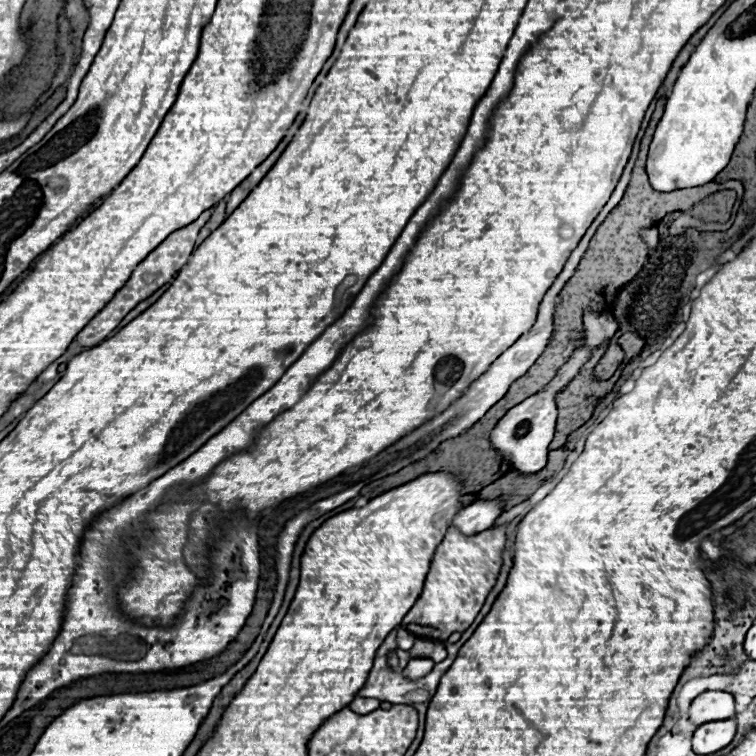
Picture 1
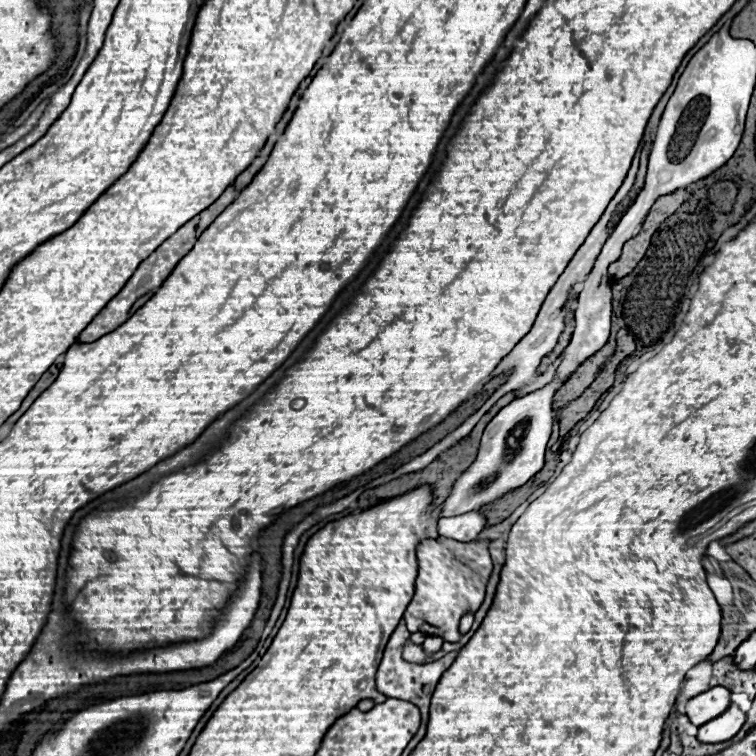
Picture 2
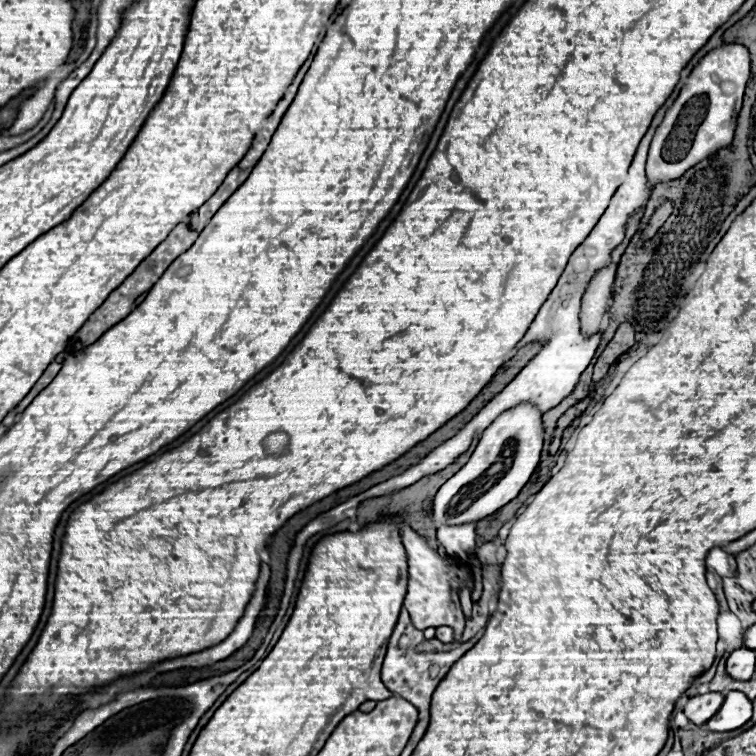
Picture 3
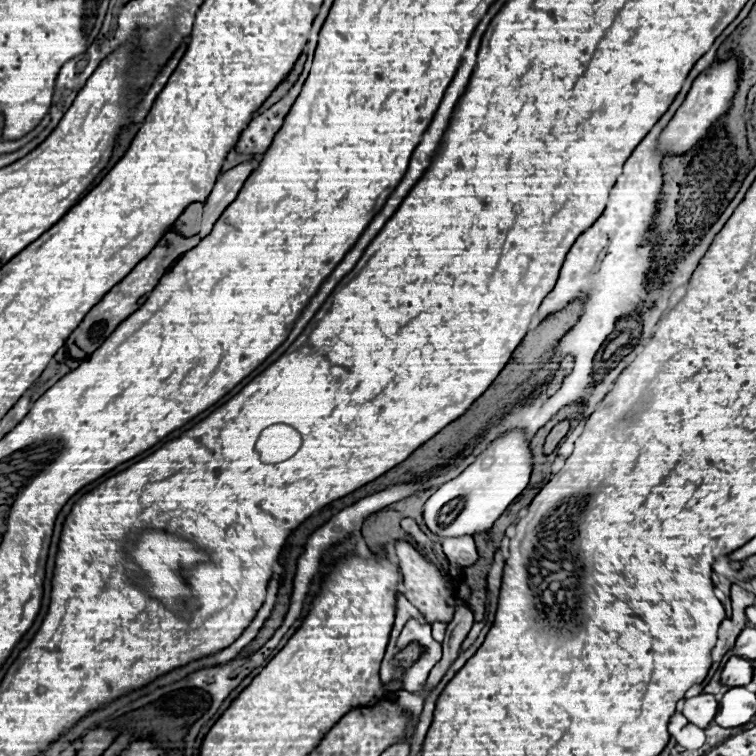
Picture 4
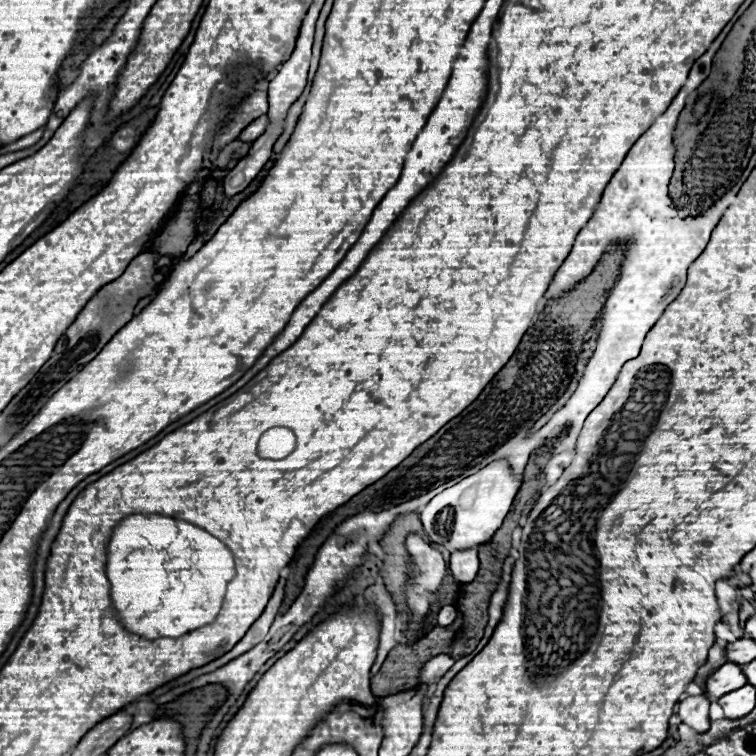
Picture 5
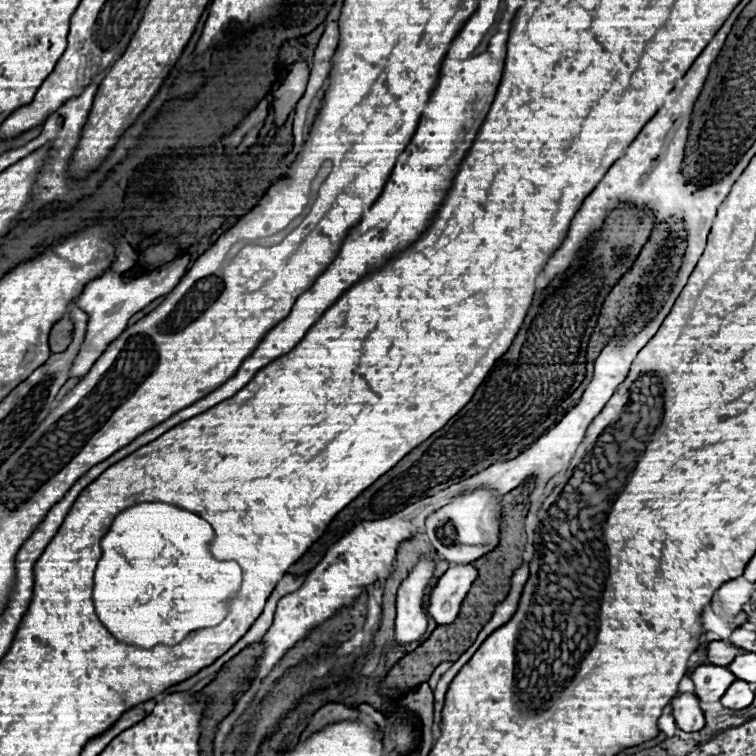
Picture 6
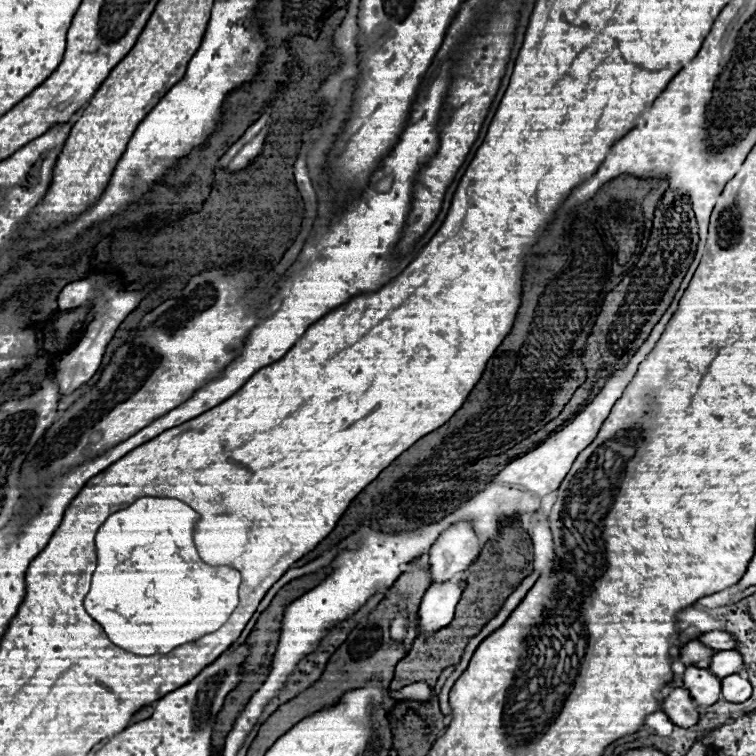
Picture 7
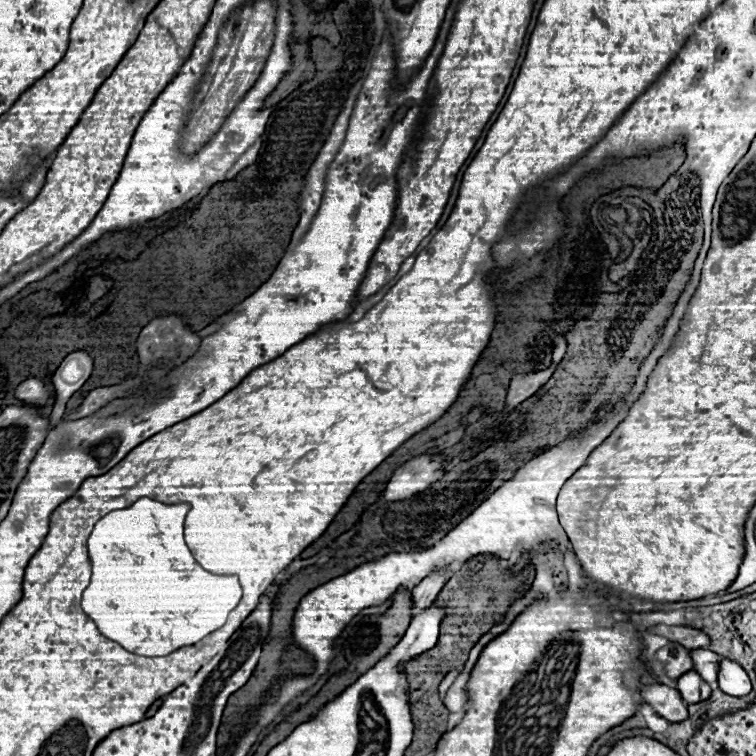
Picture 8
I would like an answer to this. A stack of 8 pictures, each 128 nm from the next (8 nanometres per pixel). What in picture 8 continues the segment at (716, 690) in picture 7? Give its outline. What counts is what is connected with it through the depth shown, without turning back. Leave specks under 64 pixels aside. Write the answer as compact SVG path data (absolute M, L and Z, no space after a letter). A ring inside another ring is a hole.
M694 670L682 674L682 676L678 678L678 686L676 686L676 688L678 688L678 692L682 694L682 698L684 698L686 704L704 702L704 700L708 700L710 694L712 694L712 686L710 686L708 682L704 682L704 680L700 678L700 674L694 672Z

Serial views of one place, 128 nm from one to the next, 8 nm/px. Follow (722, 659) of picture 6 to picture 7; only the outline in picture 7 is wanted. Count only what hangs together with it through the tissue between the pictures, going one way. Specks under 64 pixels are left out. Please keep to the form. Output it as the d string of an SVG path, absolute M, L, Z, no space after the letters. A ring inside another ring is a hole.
M688 642L680 648L680 654L678 654L678 660L684 664L684 666L700 666L700 668L708 668L710 662L712 662L712 656L716 654L716 650L704 646L702 642Z

